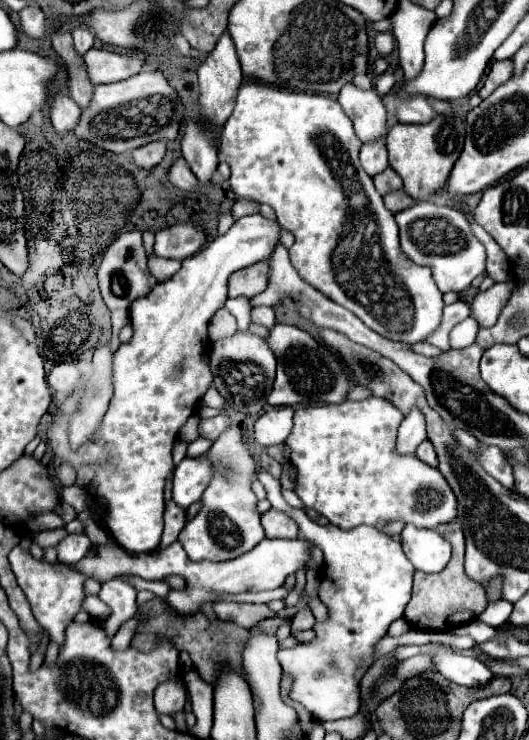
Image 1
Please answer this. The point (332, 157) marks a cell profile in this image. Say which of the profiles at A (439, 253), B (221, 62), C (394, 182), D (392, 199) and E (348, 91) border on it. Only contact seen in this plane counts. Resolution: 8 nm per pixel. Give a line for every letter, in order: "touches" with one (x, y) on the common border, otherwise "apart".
A: touches (411, 259)
B: touches (234, 104)
C: touches (375, 187)
D: touches (386, 206)
E: touches (349, 118)

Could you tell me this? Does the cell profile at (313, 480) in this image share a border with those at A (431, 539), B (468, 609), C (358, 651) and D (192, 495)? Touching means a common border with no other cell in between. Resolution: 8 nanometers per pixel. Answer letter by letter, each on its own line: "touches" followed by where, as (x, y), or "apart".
A: touches (420, 527)
B: touches (444, 523)
C: touches (353, 527)
D: apart

